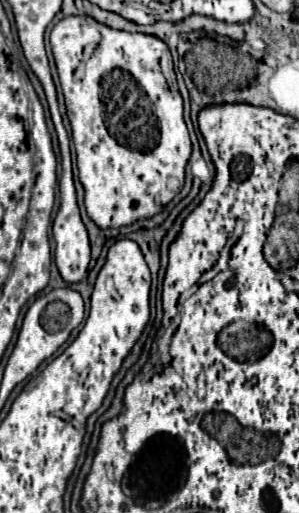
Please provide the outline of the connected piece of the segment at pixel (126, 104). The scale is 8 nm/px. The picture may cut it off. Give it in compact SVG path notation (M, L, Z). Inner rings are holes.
M66 17L60 23L56 23L56 27L52 29L50 45L58 67L60 87L66 99L68 119L72 125L78 179L84 187L84 205L88 217L100 229L128 227L138 219L154 217L184 187L184 169L192 153L190 135L184 123L184 103L178 91L172 55L166 43L152 35L110 29L90 17ZM126 147L130 151L140 151L140 153L150 153L154 147L156 149L154 155L128 155Z

